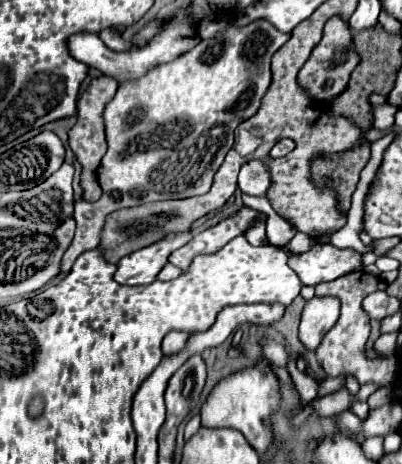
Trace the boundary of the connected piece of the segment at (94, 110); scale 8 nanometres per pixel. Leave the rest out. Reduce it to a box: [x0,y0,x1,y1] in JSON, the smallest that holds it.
[69,78,117,200]

